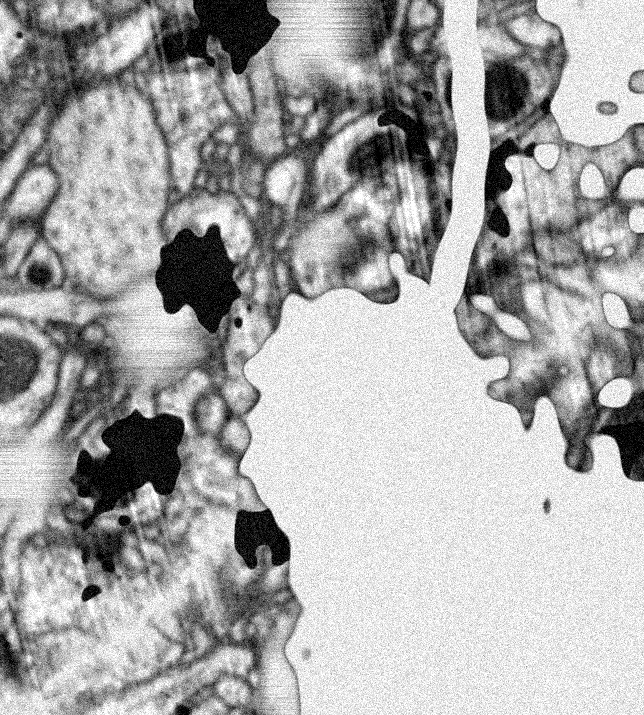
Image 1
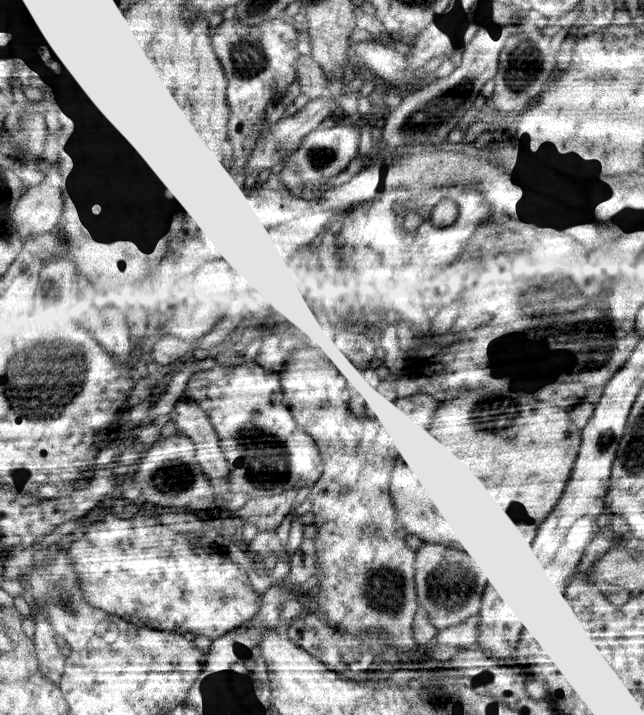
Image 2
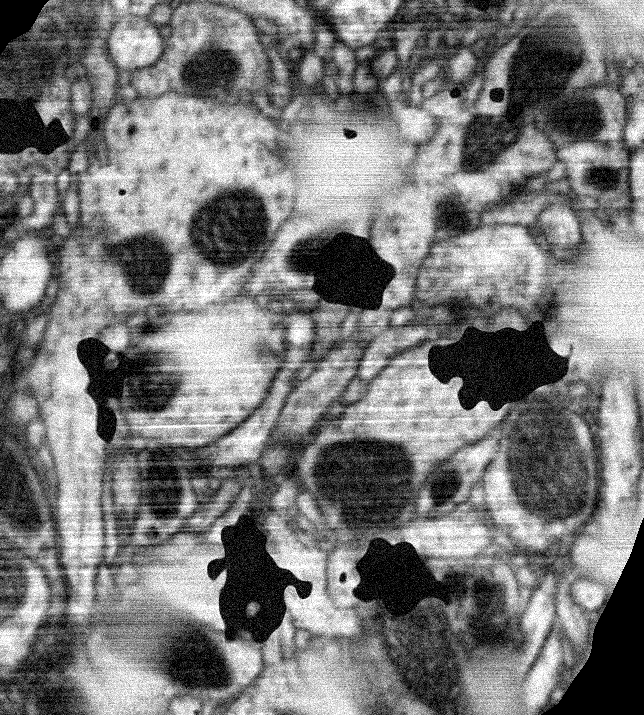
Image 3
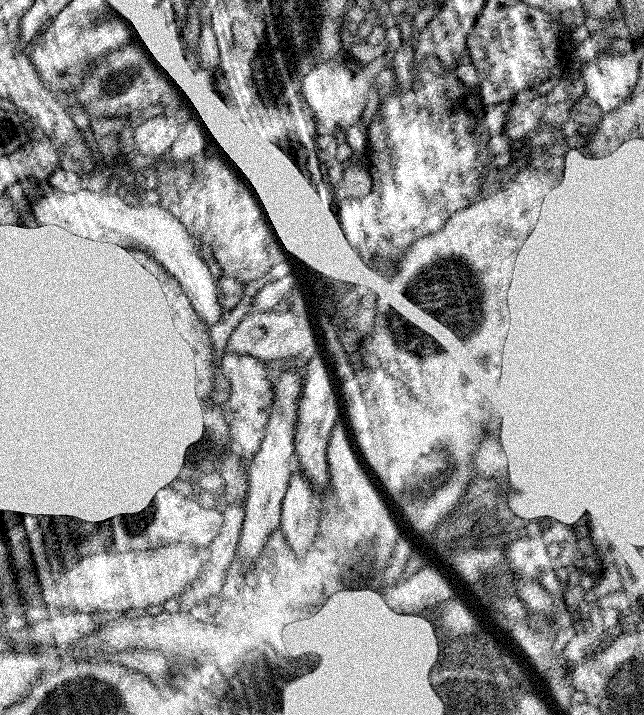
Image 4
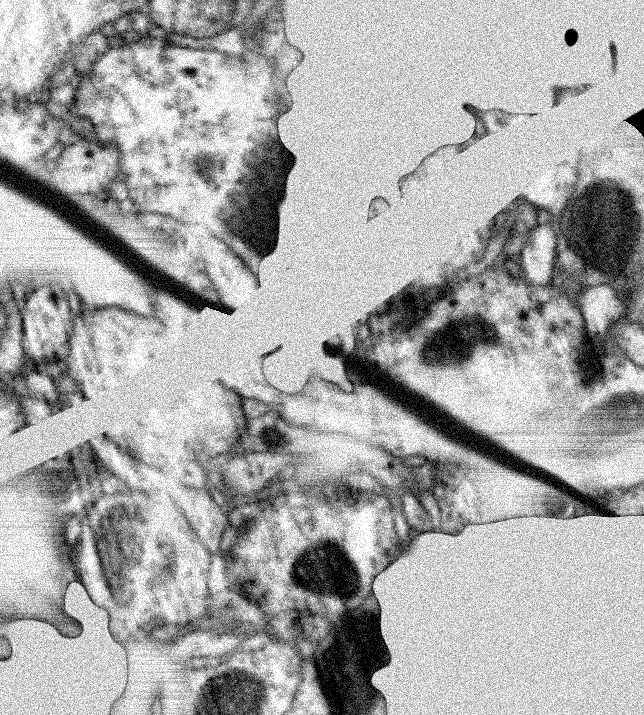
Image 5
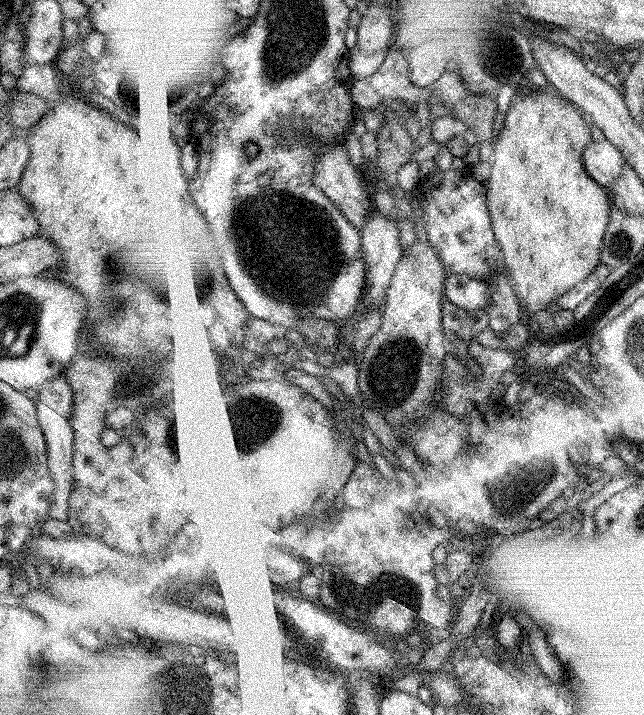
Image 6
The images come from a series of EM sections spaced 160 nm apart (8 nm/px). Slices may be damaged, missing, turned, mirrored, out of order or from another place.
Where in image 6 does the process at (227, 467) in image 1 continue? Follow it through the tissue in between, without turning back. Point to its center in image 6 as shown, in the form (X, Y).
(363, 483)

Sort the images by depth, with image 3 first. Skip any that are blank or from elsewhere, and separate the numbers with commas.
3, 4, 5, 6, 1, 2

